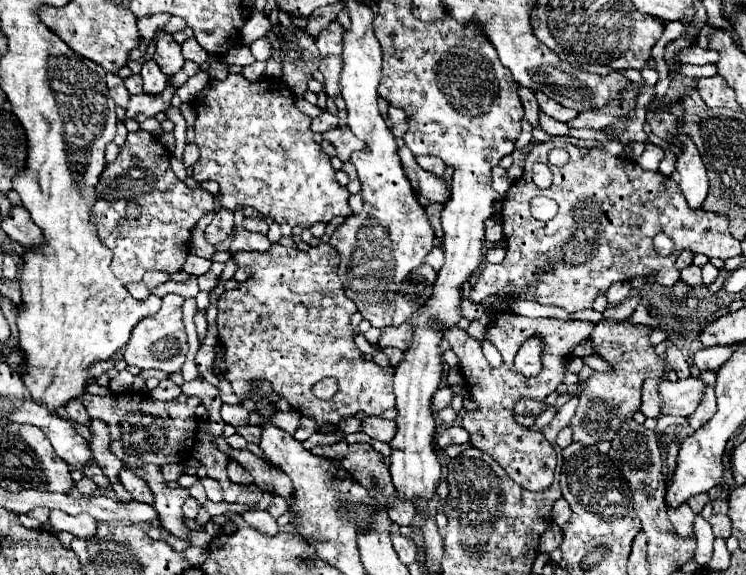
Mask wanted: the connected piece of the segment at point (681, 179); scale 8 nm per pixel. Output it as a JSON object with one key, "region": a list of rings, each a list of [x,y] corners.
{"region":[[[681,136],[681,142],[685,148],[683,148],[683,154],[677,158],[677,166],[669,176],[669,180],[681,188],[681,194],[689,202],[689,208],[701,210],[703,200],[707,196],[707,186],[709,186],[705,166],[693,142],[685,136]]]}

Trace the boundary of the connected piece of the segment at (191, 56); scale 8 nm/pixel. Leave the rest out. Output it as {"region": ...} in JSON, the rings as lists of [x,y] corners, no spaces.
{"region":[[[195,38],[185,40],[181,46],[183,46],[183,56],[185,56],[185,60],[193,60],[193,62],[197,62],[197,64],[203,64],[203,62],[207,60],[207,50],[201,48]]]}

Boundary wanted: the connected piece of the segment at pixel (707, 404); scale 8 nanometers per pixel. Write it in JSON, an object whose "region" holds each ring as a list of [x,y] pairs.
{"region":[[[705,386],[705,392],[703,392],[703,398],[701,398],[701,404],[697,406],[697,410],[689,416],[689,424],[693,430],[701,428],[705,422],[709,422],[715,414],[717,406],[715,406],[715,390],[713,386]]]}

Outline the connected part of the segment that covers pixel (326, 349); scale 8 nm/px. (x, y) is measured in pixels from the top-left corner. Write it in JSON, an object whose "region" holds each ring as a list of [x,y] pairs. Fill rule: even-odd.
{"region":[[[273,242],[267,252],[235,252],[233,262],[237,264],[237,268],[251,270],[251,276],[235,290],[223,292],[223,296],[219,298],[217,328],[219,340],[225,348],[223,376],[231,382],[233,392],[241,402],[269,396],[269,392],[263,392],[259,386],[255,386],[255,382],[269,382],[271,394],[285,398],[295,410],[315,418],[319,426],[323,426],[325,422],[337,424],[341,418],[355,416],[357,412],[365,412],[367,416],[381,416],[385,410],[395,408],[395,368],[383,368],[375,362],[361,360],[361,352],[357,352],[357,346],[353,342],[349,320],[357,312],[357,306],[341,290],[341,282],[337,278],[339,254],[331,244],[321,242],[303,252],[299,248],[287,248],[279,242]],[[327,376],[333,376],[339,384],[339,390],[331,402],[313,396],[313,384]]]}

